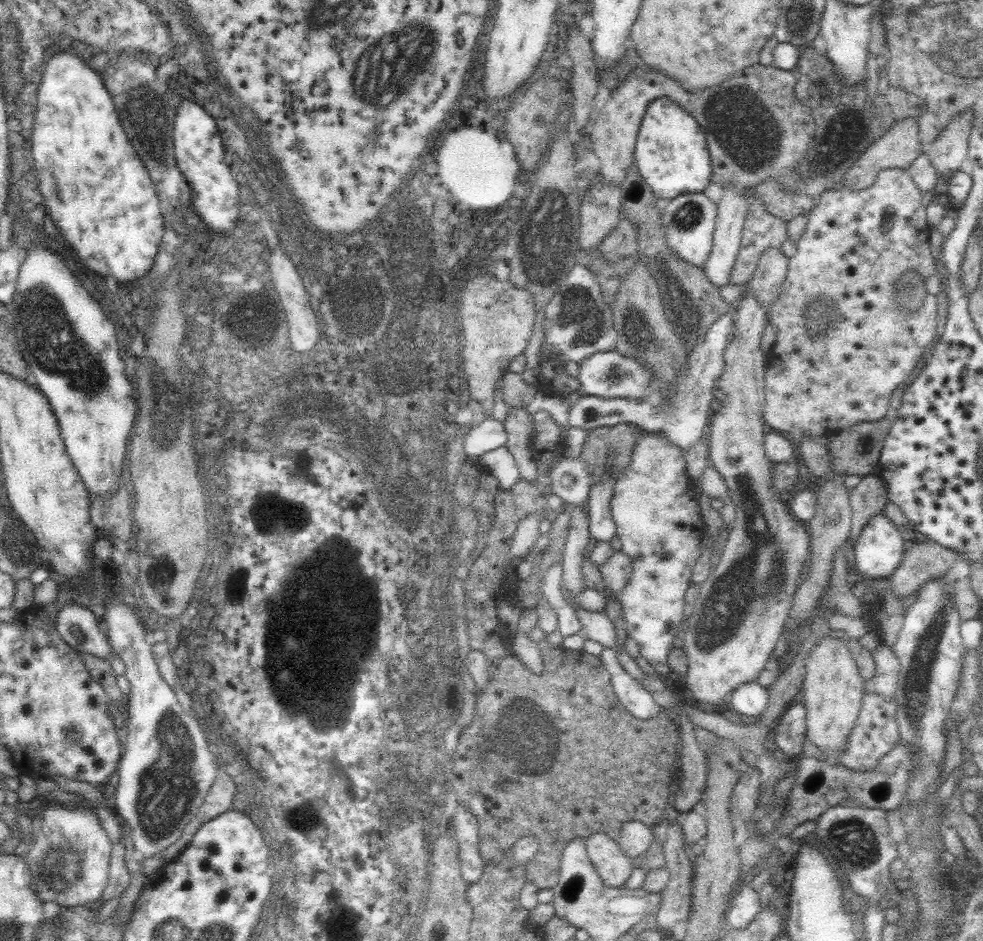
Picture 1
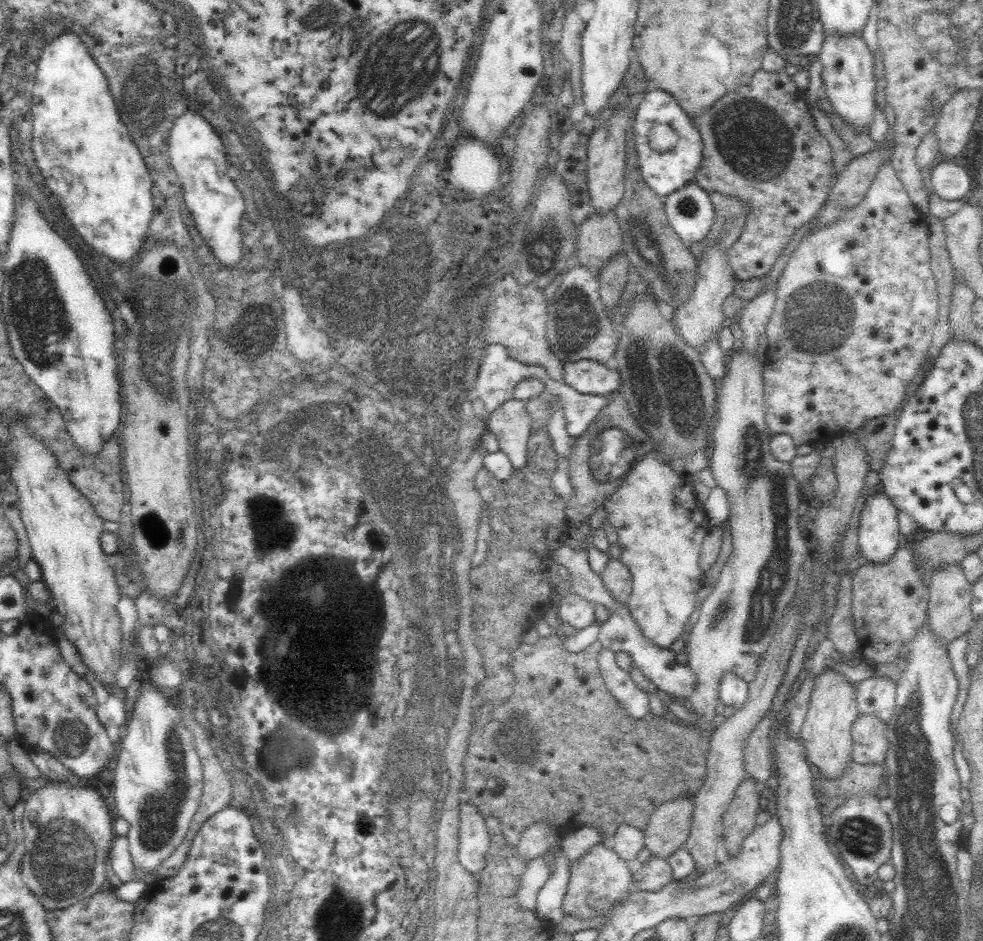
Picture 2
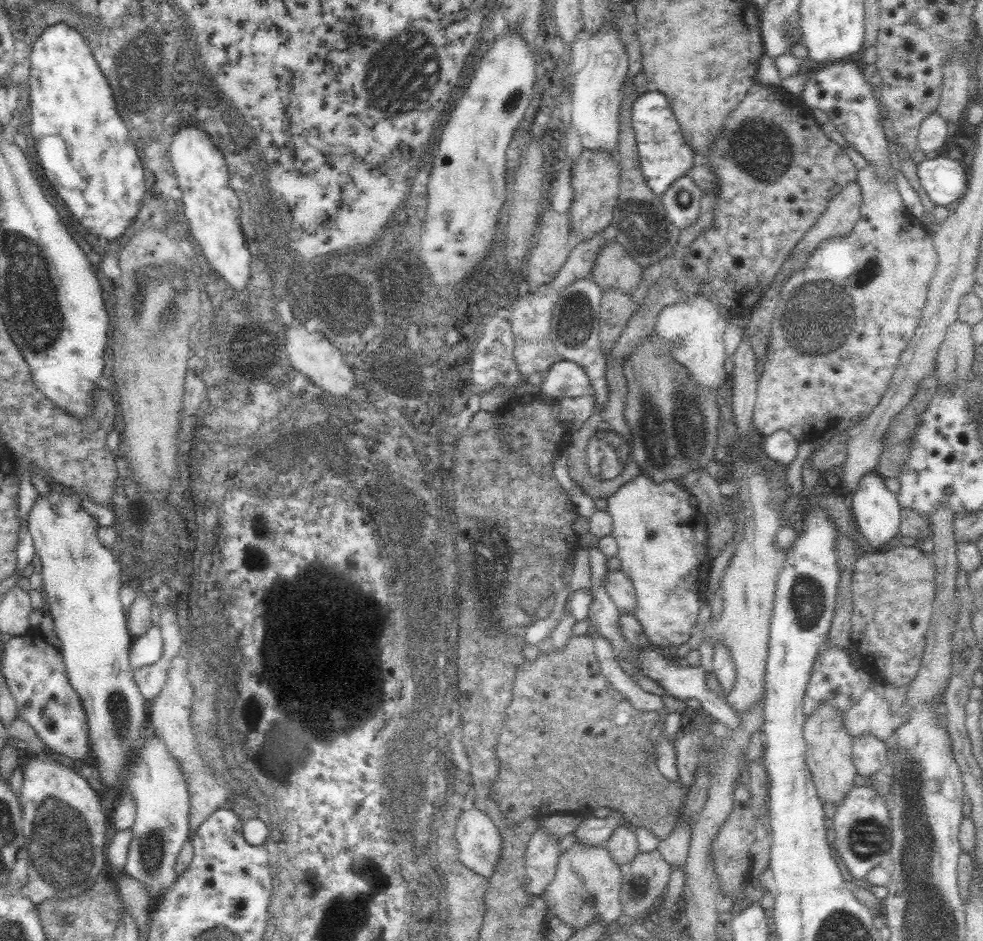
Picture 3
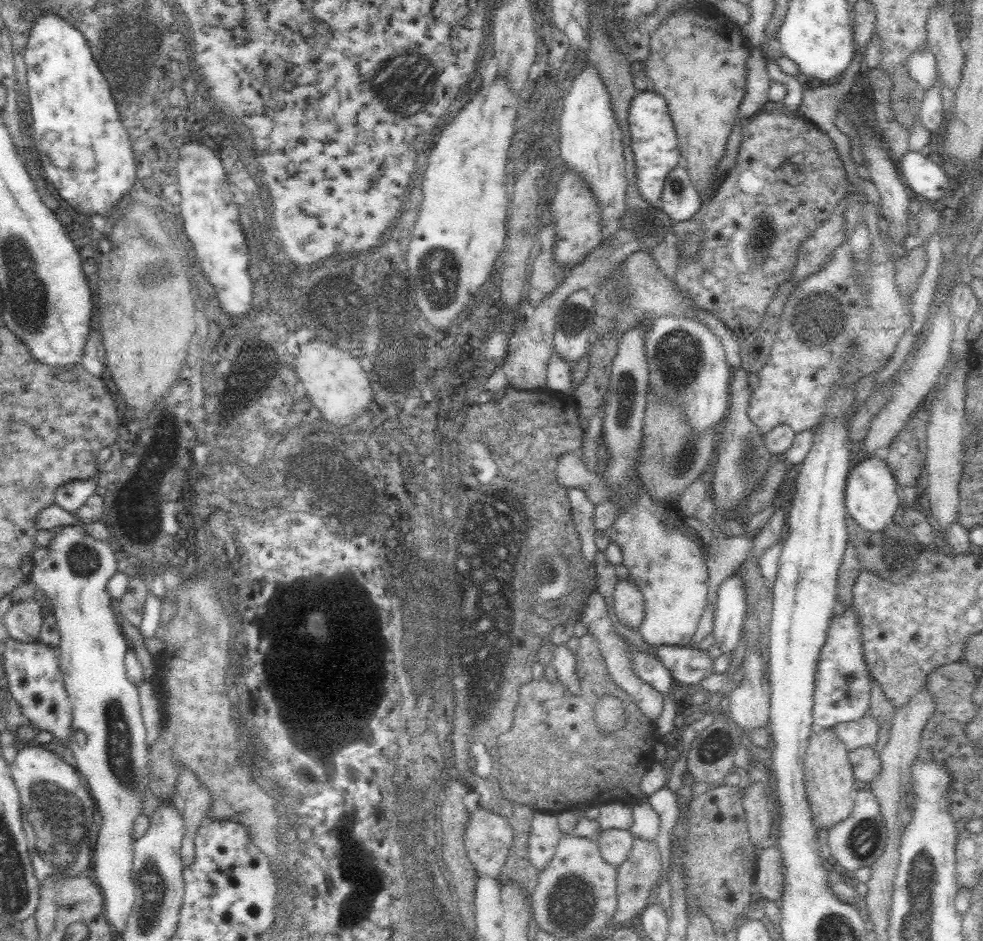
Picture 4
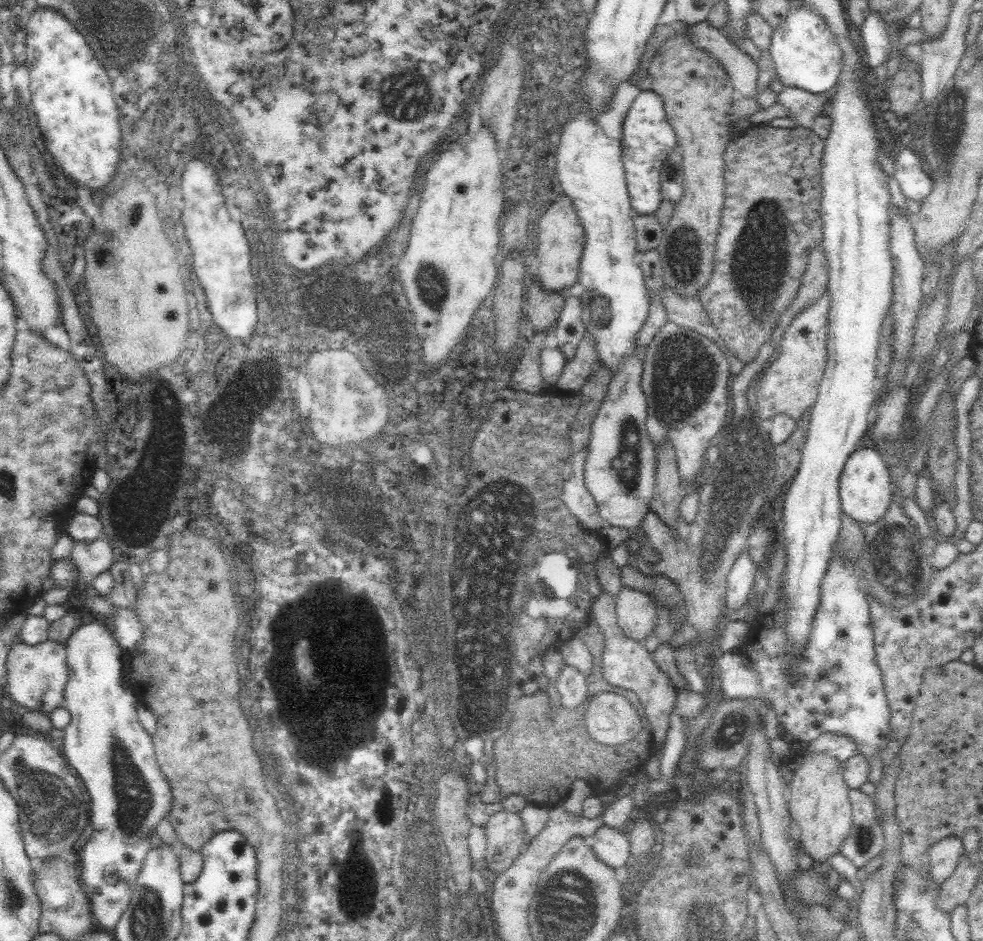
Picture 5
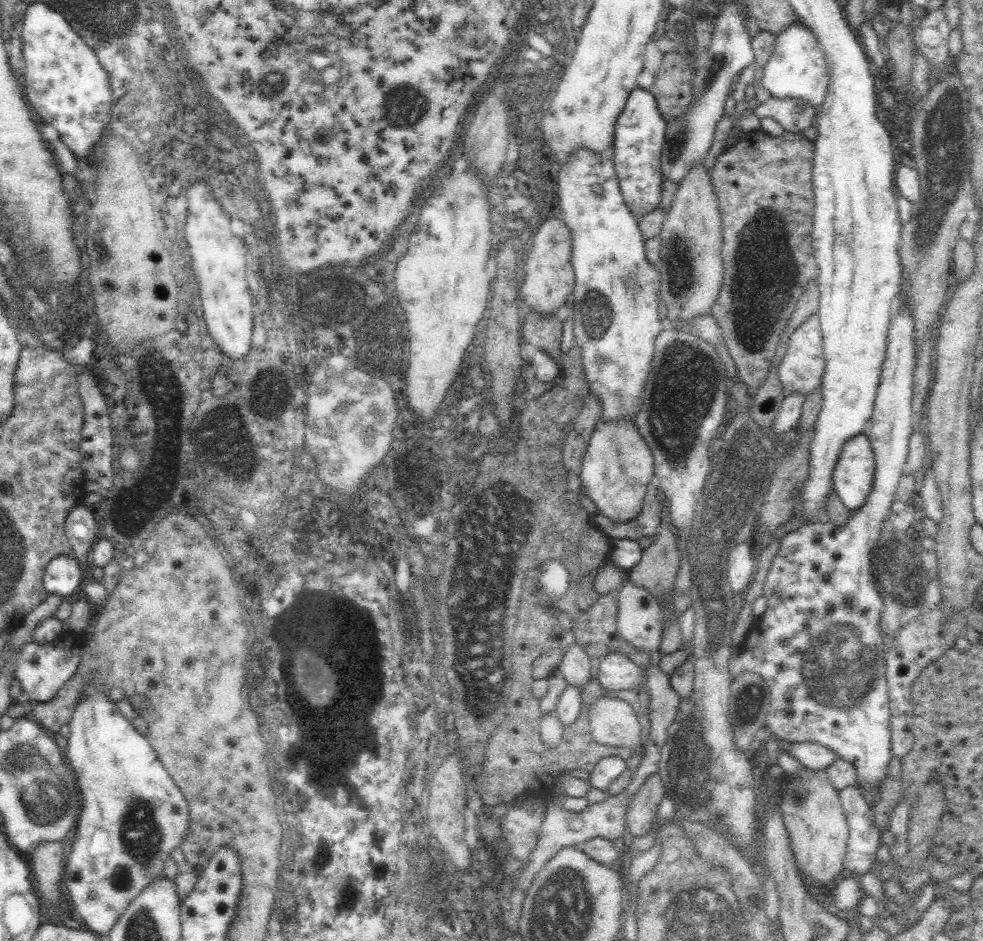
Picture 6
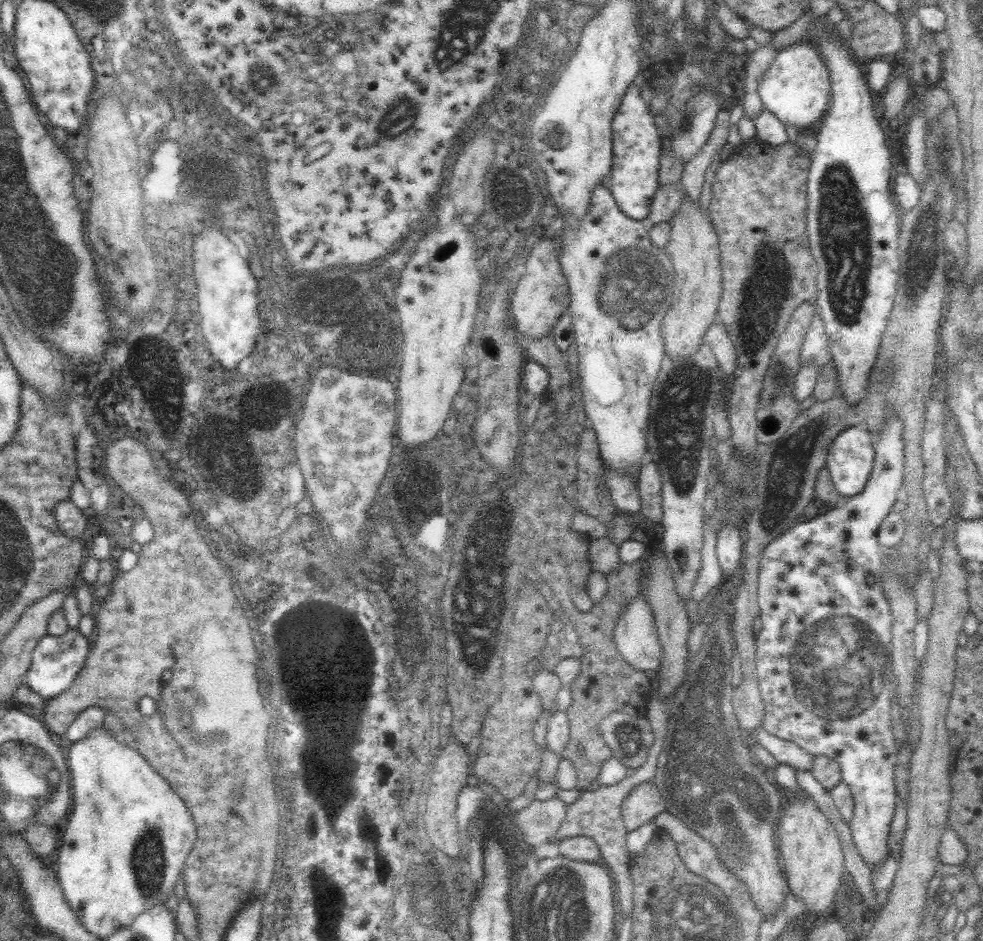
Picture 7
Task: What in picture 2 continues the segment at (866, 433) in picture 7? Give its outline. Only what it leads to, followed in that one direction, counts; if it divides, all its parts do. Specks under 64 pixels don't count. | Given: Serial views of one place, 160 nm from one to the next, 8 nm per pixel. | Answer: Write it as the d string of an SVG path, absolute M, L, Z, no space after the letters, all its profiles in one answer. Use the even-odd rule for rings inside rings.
M881 491L867 496L864 501L858 528L858 545L859 555L864 556L868 564L886 564L904 542L899 530L899 512L892 500Z

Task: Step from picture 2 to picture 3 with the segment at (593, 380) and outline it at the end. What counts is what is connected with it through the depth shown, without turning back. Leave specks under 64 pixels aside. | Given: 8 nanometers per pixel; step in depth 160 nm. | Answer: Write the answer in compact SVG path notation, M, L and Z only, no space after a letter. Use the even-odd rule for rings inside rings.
M561 358L549 368L540 387L543 397L556 400L580 397L591 390L585 369L571 360Z

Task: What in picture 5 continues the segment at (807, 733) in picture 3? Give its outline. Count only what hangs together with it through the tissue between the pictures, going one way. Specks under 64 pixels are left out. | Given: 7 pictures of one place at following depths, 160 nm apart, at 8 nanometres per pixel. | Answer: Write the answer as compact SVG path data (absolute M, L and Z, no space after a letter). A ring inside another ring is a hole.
M810 752L802 764L795 765L792 782L787 786L788 811L800 828L803 852L816 862L827 862L840 849L852 828L852 806L841 763L826 752Z

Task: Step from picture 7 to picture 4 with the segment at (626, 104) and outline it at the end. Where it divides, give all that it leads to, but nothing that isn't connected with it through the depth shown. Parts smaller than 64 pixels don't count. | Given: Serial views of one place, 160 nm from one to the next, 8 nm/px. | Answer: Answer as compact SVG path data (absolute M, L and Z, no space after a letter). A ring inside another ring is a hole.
M641 91L630 104L629 129L631 149L636 165L636 185L644 200L654 207L660 204L668 172L681 159L677 132L671 120L665 98L656 91Z

